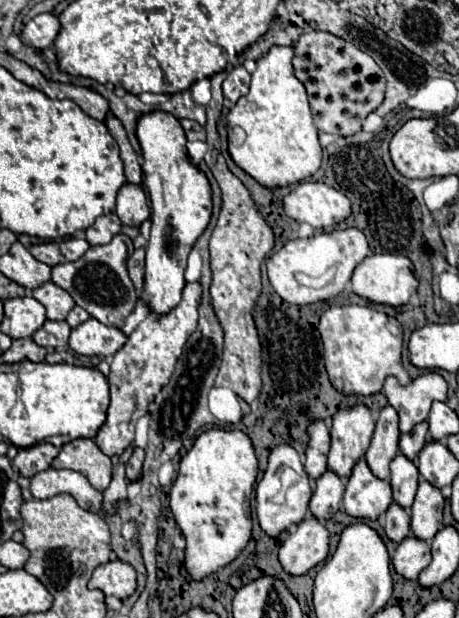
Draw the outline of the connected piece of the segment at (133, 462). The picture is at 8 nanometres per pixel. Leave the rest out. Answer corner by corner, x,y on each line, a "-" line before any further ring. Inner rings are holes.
134,448
128,464
126,464
126,476
130,480
138,480
140,472
142,472
142,462
144,462
144,450
142,448

